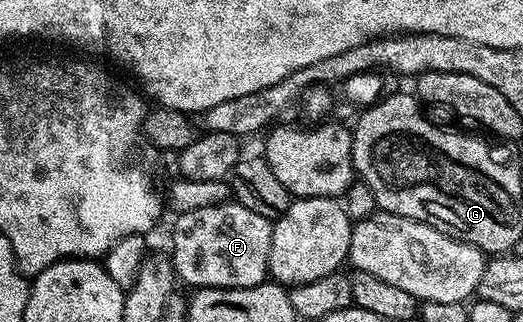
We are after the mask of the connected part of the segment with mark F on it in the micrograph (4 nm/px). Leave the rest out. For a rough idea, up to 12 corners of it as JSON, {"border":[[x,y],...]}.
{"border":[[227,202],[180,212],[175,277],[267,283],[271,217]]}

